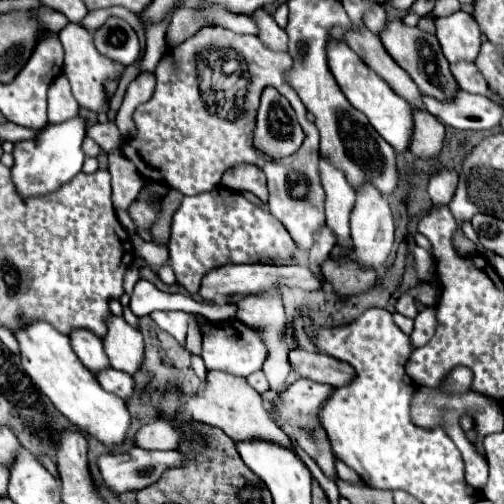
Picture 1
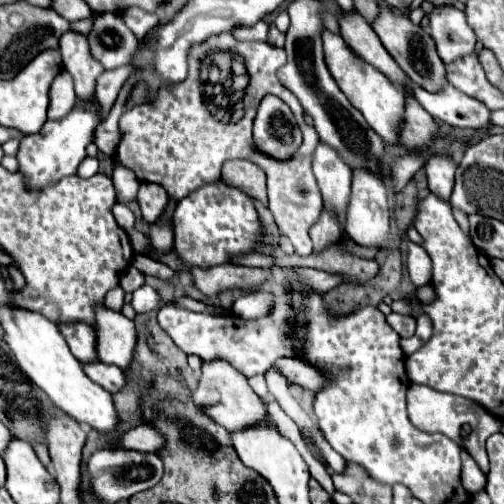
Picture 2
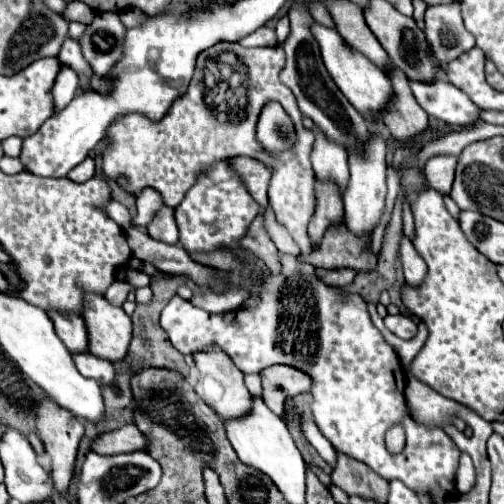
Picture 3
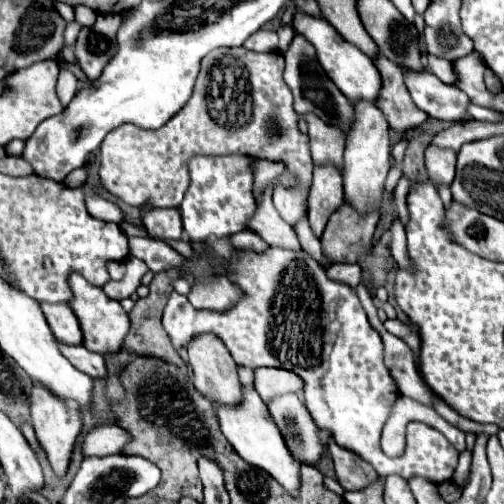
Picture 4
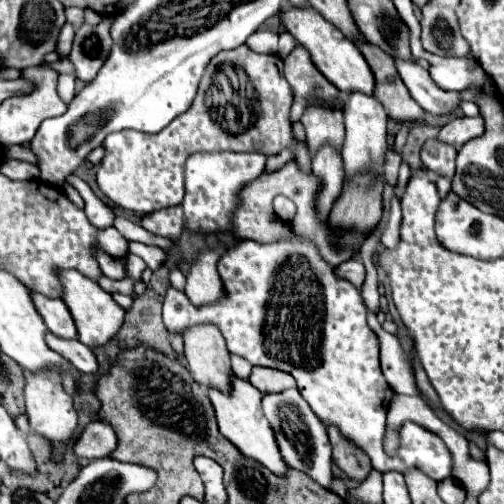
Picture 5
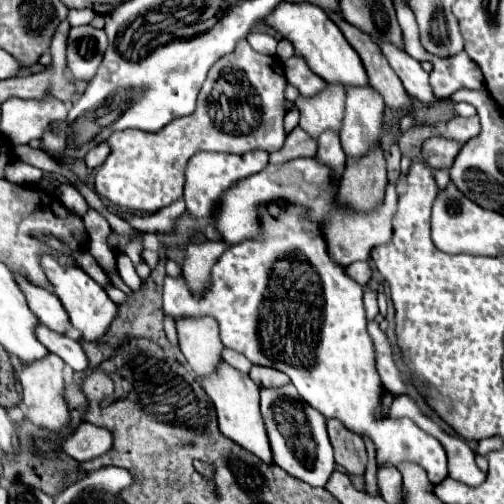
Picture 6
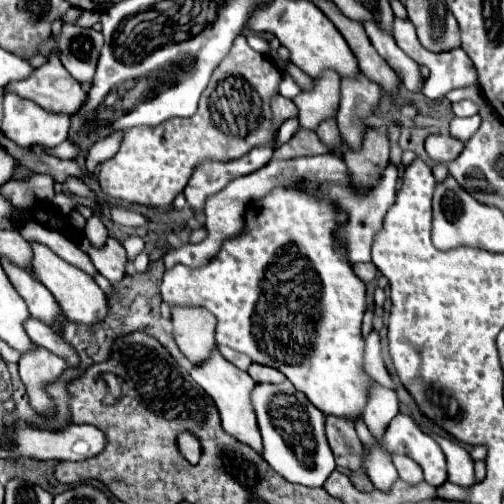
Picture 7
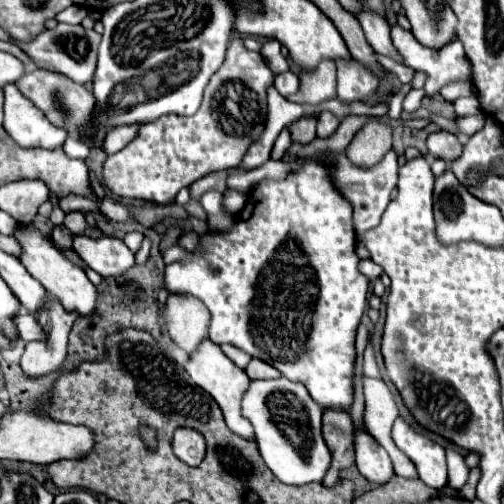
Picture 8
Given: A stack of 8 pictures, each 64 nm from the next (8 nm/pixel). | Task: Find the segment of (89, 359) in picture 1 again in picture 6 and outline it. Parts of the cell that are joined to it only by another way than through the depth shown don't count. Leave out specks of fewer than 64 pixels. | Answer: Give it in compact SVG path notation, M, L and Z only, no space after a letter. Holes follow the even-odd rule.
M14 274L14 276L16 276L26 300L28 300L28 306L38 316L40 324L44 324L46 328L50 328L58 334L66 334L72 324L70 324L70 318L68 318L64 306L60 304L60 298L56 294L46 292L44 288L38 288L38 286L30 284L20 274Z

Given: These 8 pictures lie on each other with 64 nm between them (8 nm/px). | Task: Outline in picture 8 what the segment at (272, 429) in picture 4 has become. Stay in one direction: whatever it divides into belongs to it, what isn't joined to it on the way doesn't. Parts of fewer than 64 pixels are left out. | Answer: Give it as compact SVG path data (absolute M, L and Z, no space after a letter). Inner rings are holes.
M204 340L200 344L200 348L190 356L190 360L186 362L184 368L190 374L192 382L198 384L202 390L206 390L216 400L216 404L220 406L220 410L224 414L224 422L230 428L230 432L238 434L244 440L254 442L256 434L252 432L252 422L248 418L244 418L244 414L242 414L242 396L244 396L244 392L248 390L248 384L250 384L248 374L242 368L238 368L232 360L228 360L224 356L224 352L220 350L220 346L214 344L212 340Z

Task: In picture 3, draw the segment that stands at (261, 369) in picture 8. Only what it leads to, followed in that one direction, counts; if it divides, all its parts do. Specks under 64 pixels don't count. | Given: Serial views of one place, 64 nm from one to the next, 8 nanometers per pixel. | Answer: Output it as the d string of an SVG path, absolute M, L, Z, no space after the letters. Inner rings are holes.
M274 364L262 370L262 386L264 386L264 400L267 406L281 419L284 417L284 402L288 396L296 396L300 392L308 392L312 386L312 378L298 368L288 368L286 364Z

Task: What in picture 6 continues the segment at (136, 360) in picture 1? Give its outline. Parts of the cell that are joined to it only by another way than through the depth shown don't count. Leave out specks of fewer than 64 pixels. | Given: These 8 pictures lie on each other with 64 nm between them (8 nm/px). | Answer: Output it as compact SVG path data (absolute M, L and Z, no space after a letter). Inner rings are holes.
M52 256L42 258L42 268L44 268L48 280L54 286L56 296L60 298L62 306L66 308L72 326L80 332L80 338L84 342L100 340L108 332L112 322L118 318L118 306L108 298L106 290L102 286L98 286L84 270L80 270L80 268L64 268Z

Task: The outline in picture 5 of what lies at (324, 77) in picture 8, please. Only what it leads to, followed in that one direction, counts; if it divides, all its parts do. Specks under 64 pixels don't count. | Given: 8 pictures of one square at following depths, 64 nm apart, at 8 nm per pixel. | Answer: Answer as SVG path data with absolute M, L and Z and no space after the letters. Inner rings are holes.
M308 106L300 120L306 128L306 142L312 154L316 154L324 144L332 144L338 152L342 150L344 116L340 110L328 106Z

